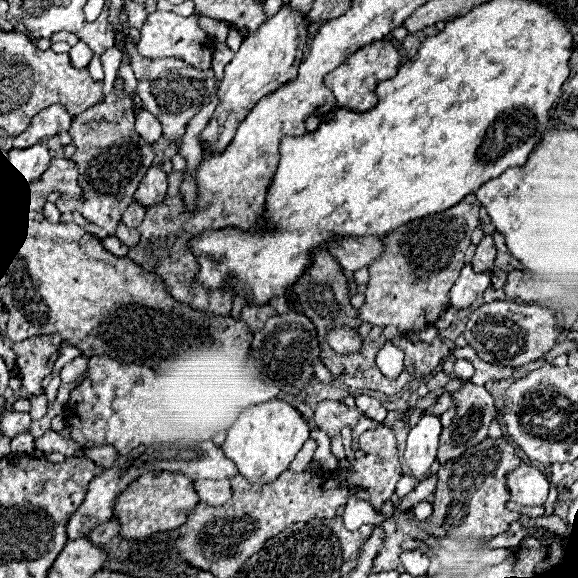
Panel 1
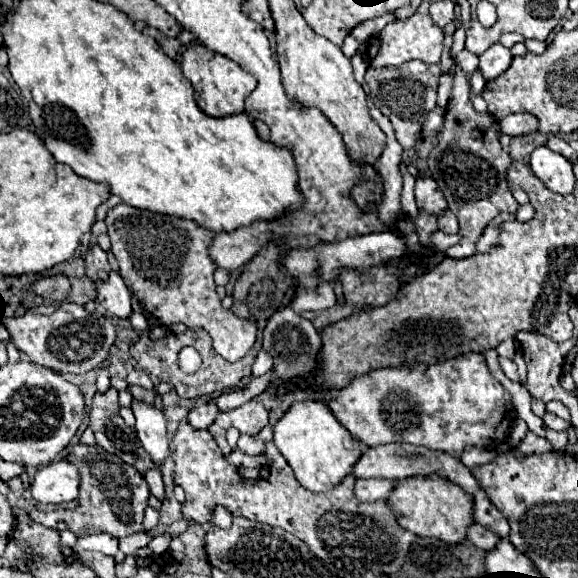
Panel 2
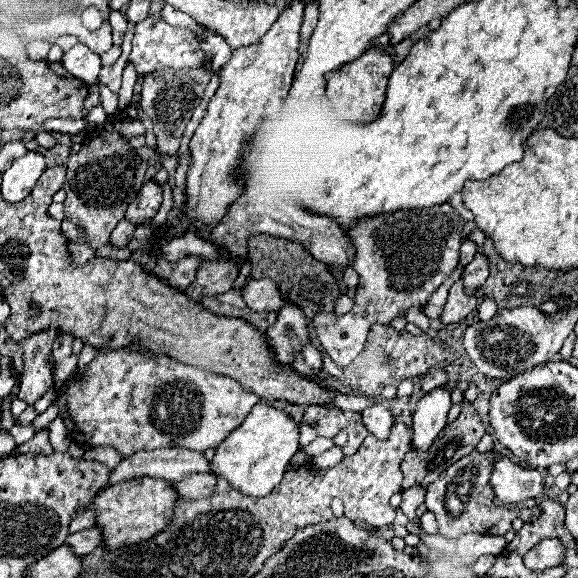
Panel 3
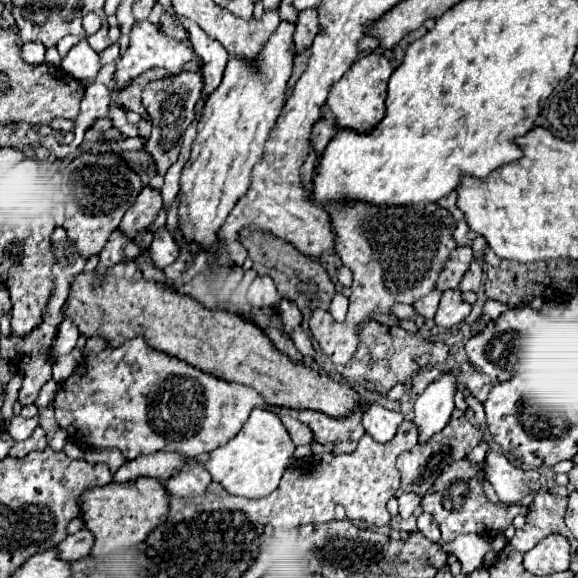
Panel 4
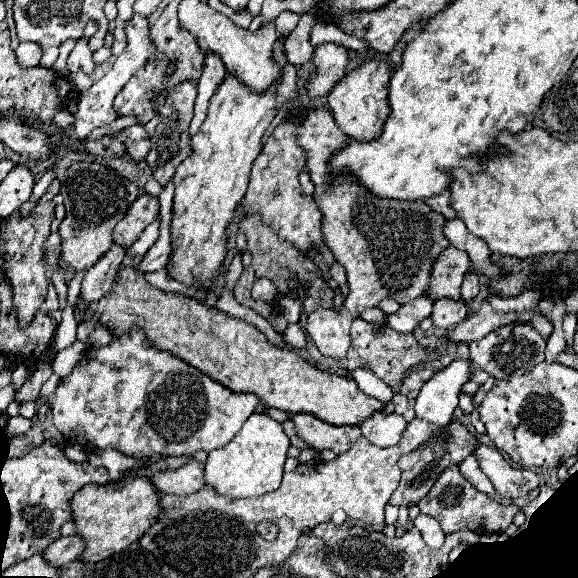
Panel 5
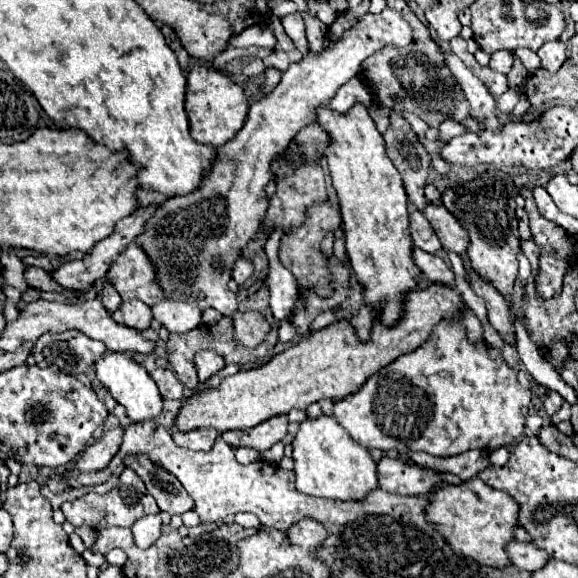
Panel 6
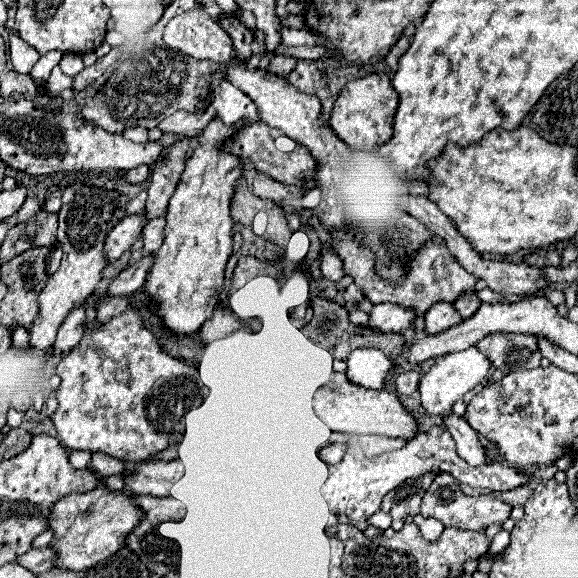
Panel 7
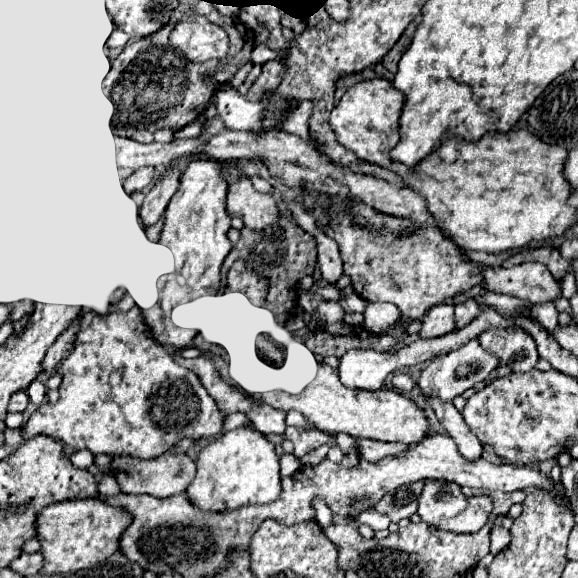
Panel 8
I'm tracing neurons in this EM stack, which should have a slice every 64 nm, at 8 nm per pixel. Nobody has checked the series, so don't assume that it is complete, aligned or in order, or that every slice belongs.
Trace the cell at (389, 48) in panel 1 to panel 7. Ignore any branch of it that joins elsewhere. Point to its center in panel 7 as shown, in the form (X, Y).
(363, 115)

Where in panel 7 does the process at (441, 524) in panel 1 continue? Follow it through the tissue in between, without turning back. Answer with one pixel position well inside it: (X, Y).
(454, 510)

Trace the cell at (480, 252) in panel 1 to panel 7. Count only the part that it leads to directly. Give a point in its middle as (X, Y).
(468, 304)

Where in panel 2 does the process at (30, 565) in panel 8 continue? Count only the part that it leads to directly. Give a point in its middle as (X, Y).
(478, 536)

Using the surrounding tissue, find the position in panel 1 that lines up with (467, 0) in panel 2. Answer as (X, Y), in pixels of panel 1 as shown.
(110, 0)

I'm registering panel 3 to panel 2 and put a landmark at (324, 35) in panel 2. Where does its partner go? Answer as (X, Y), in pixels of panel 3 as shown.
(253, 35)

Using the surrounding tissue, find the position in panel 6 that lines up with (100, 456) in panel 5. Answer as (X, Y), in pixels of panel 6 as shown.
(477, 456)

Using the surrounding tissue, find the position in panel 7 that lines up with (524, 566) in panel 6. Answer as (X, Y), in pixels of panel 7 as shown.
(53, 566)

